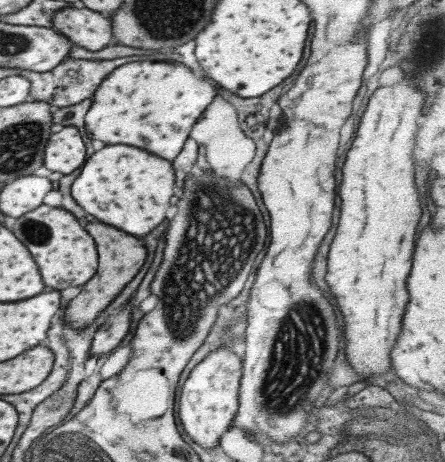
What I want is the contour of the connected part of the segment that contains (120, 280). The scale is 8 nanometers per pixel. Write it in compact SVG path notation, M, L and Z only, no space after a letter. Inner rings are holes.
M87 222L87 232L93 236L97 244L98 269L91 280L88 280L83 289L67 305L63 322L73 328L82 329L90 325L97 315L129 284L133 277L144 271L147 260L147 247L140 237L121 232L103 222Z

